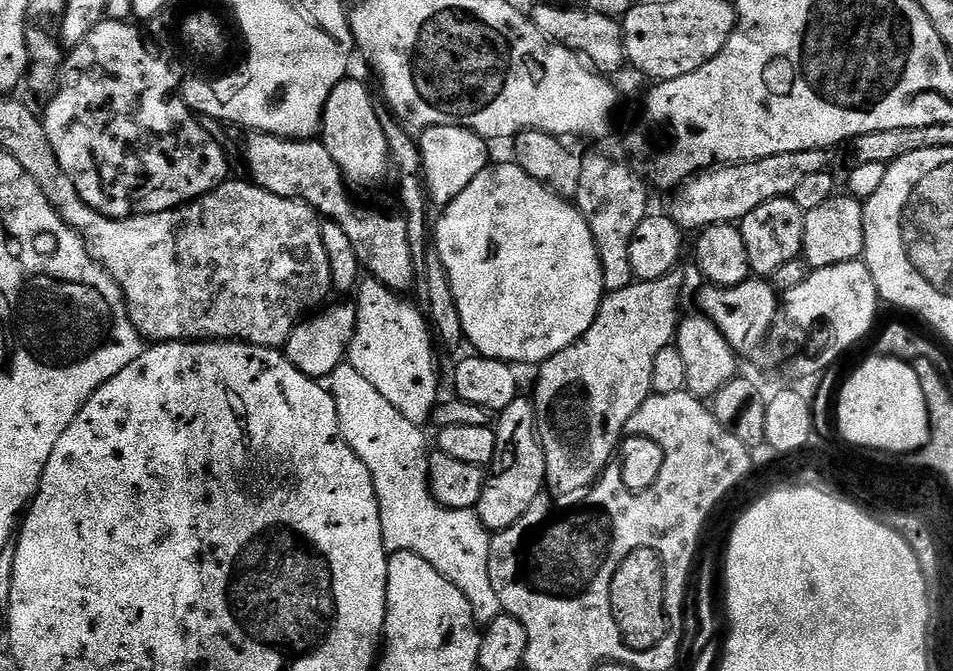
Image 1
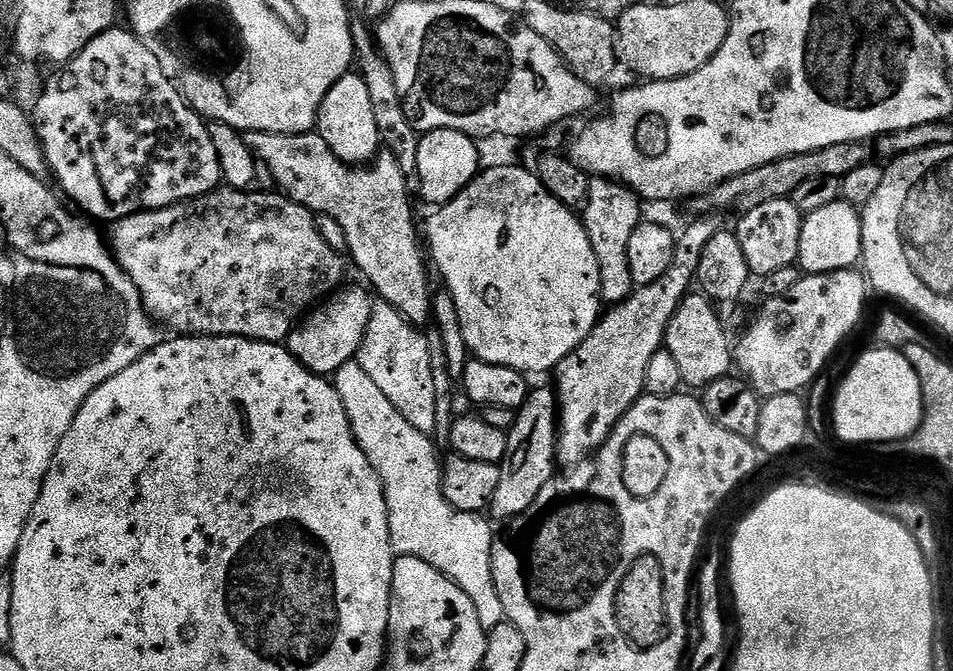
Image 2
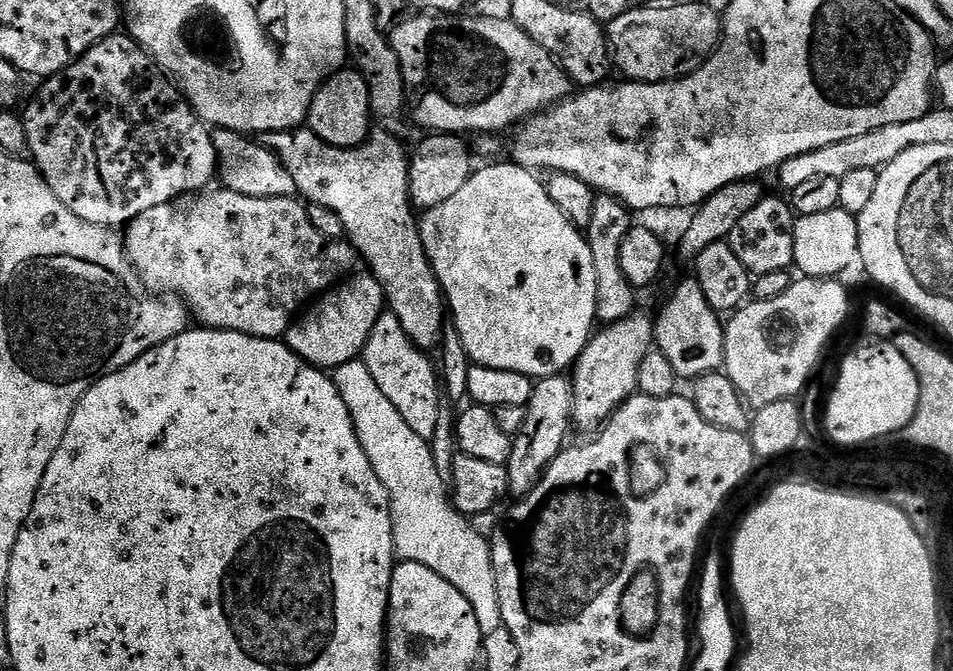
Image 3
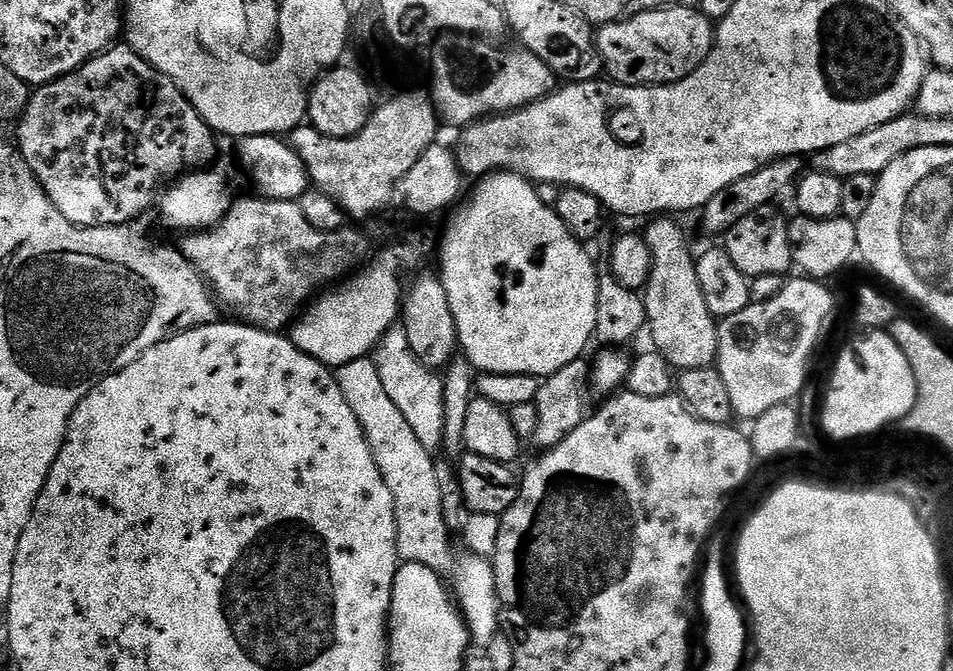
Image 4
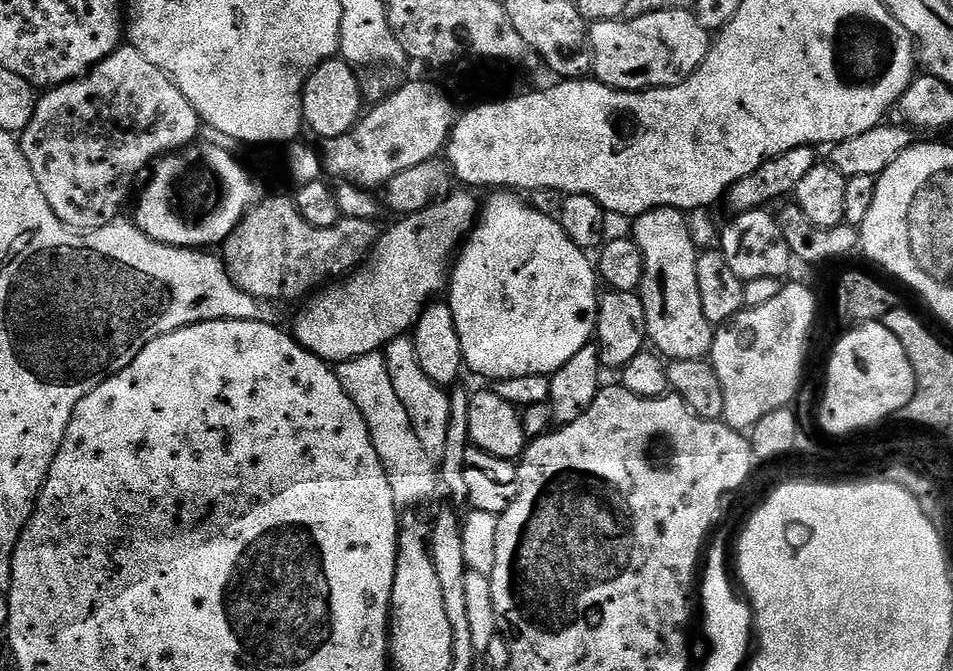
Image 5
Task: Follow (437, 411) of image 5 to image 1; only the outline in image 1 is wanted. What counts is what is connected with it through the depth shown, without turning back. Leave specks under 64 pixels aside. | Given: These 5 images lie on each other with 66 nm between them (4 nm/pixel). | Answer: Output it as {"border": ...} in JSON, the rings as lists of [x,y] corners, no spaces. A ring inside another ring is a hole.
{"border":[[[364,278],[357,283],[354,289],[356,325],[346,362],[354,366],[362,378],[367,378],[402,418],[424,426],[431,421],[441,395],[436,356],[432,353],[434,333],[425,313],[404,299],[408,298],[377,280]]]}

